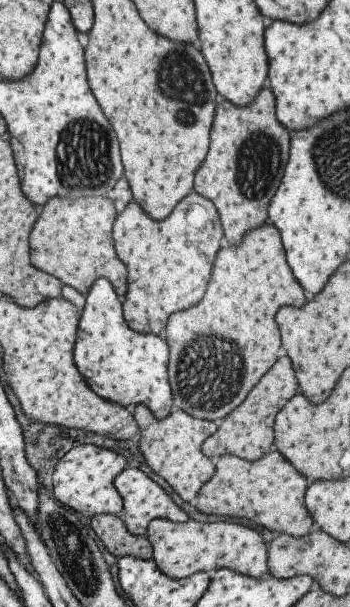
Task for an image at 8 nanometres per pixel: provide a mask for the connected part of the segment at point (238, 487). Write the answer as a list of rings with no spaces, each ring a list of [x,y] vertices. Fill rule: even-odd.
[[[277,451],[251,463],[224,455],[214,459],[213,475],[201,486],[192,504],[205,515],[245,519],[270,532],[298,538],[309,533],[313,523],[304,506],[304,493],[308,485],[309,481],[299,475]]]

